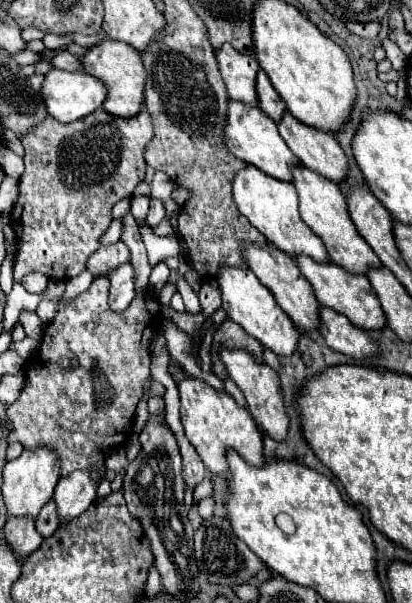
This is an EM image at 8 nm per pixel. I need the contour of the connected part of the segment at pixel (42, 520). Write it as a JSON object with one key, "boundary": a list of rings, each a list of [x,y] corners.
{"boundary":[[[49,500],[37,516],[37,530],[43,532],[43,536],[51,536],[57,530],[57,526],[59,526],[59,514],[55,512],[55,502]]]}

